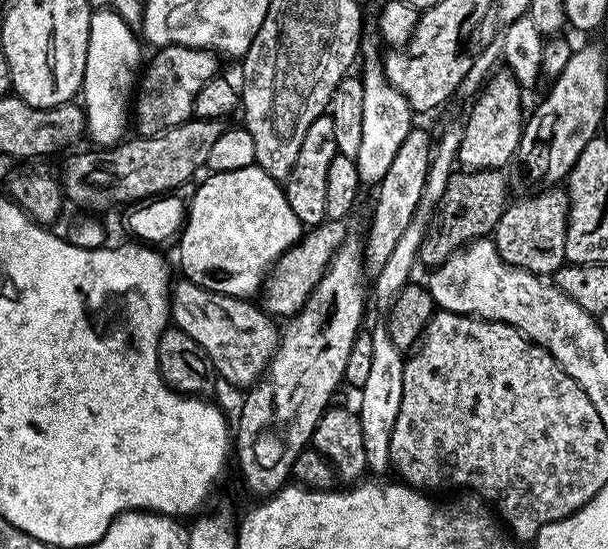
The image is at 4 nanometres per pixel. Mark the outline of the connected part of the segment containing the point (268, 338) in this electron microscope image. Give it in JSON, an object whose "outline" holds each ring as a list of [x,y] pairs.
{"outline":[[[180,279],[170,289],[170,317],[175,328],[186,331],[202,347],[219,376],[221,373],[230,384],[243,387],[255,385],[264,376],[281,334],[277,322],[259,304],[252,303],[243,297],[203,289],[187,279]]]}

